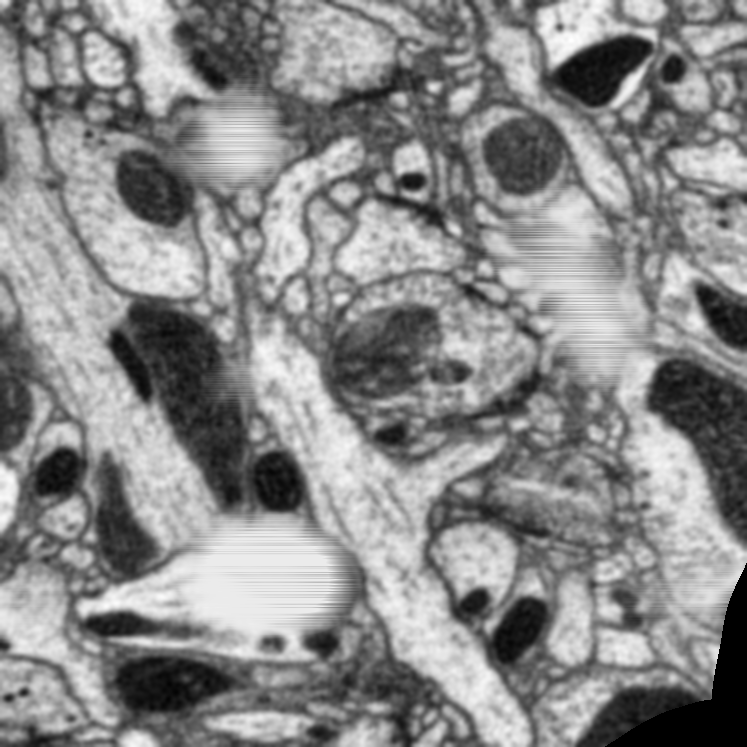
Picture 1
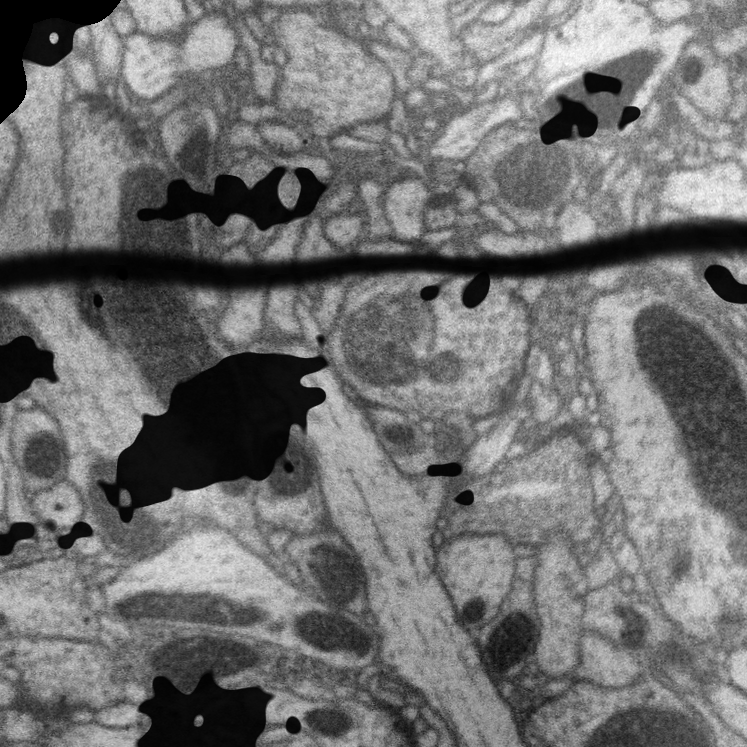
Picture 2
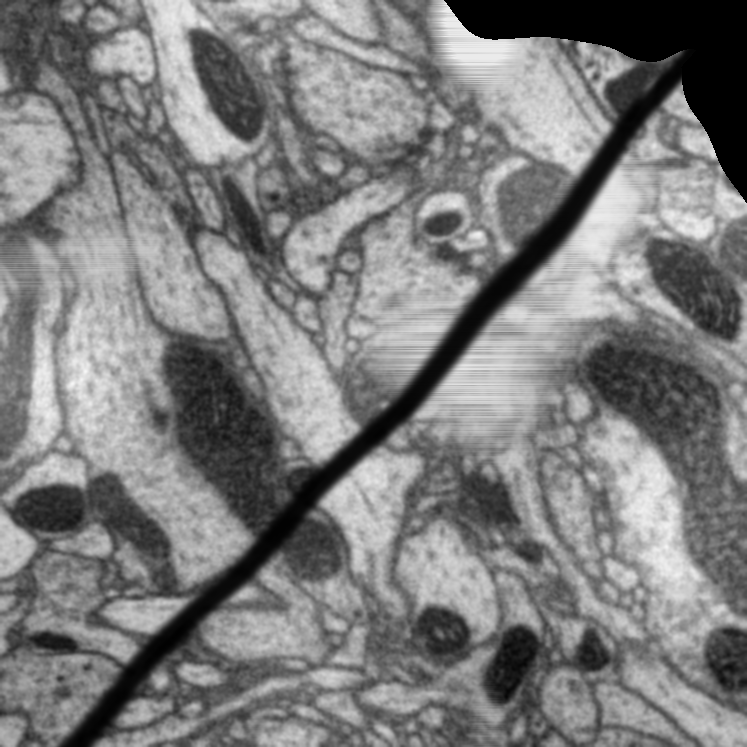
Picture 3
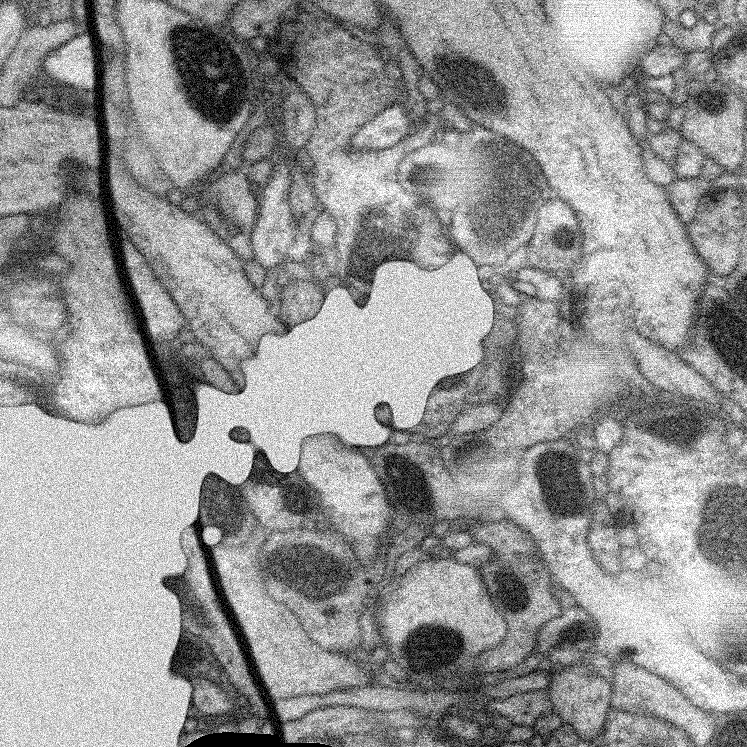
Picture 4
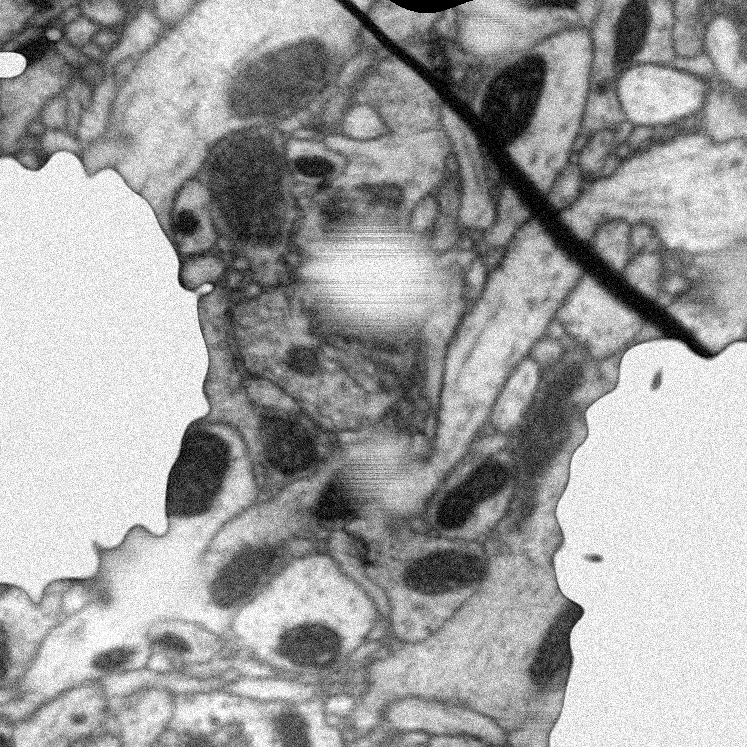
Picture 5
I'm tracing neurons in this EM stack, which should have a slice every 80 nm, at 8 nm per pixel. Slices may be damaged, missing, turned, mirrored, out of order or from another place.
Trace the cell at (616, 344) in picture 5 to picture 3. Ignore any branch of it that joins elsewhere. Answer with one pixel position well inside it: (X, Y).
(157, 219)

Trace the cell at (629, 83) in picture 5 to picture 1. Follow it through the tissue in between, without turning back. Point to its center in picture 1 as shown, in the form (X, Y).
(105, 63)

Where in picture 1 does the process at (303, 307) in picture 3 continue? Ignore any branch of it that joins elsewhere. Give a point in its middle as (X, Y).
(296, 298)

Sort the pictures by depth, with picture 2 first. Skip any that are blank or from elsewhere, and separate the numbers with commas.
2, 1, 3, 4, 5

